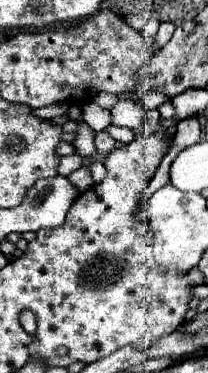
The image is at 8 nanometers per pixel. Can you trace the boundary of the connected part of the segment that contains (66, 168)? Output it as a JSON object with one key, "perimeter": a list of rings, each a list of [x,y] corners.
{"perimeter":[[[72,154],[72,156],[64,156],[62,160],[60,160],[60,166],[58,166],[58,174],[62,174],[62,176],[70,176],[74,170],[78,170],[80,166],[84,166],[84,156],[80,156],[80,154]]]}

